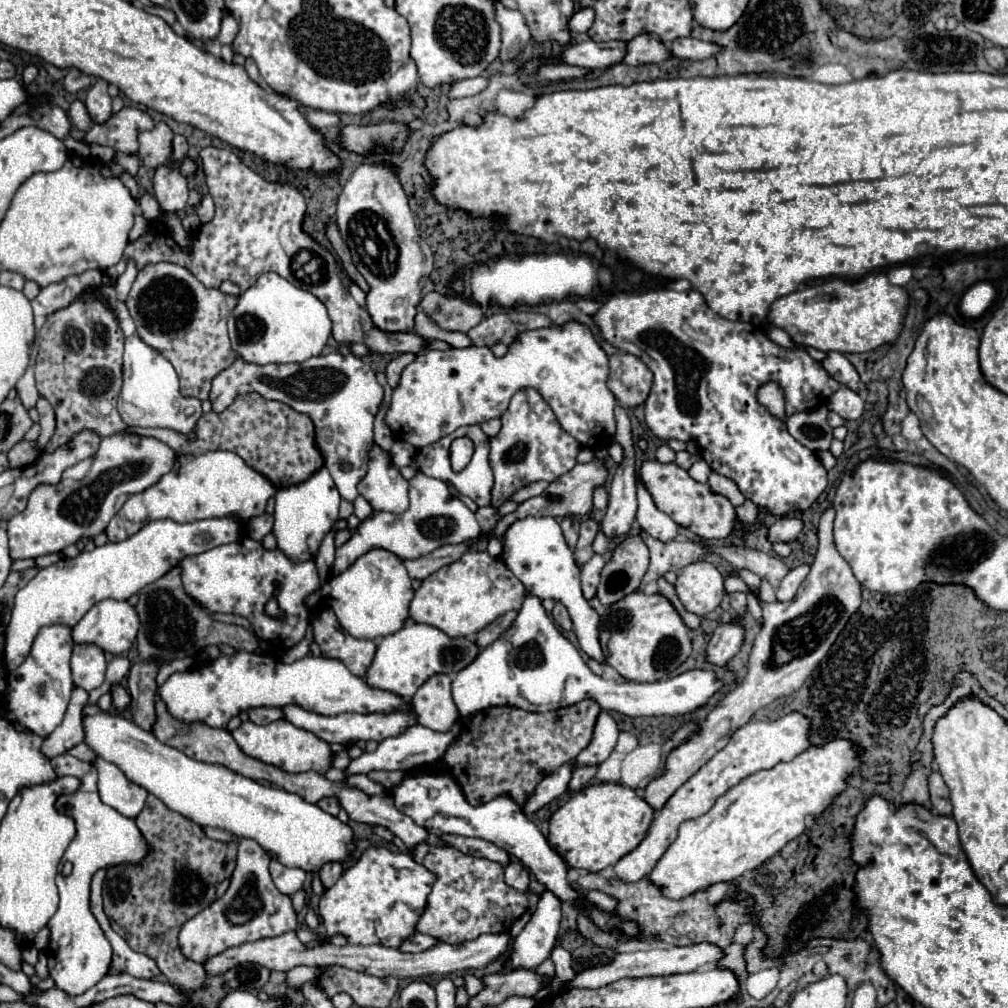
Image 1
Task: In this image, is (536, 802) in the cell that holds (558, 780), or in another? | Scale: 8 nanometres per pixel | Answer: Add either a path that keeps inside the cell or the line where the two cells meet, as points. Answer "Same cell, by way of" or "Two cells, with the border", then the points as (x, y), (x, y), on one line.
Same cell, by way of (550, 794)

